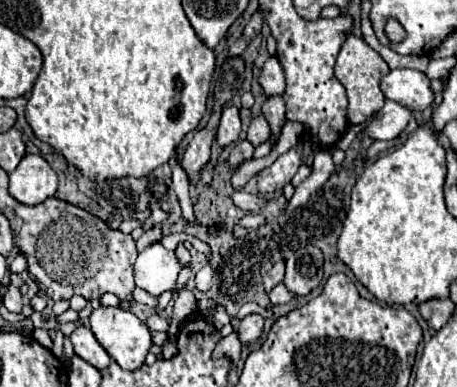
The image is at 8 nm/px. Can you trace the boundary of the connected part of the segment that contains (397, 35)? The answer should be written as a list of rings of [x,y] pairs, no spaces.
[[[389,17],[389,21],[385,23],[385,35],[391,41],[403,41],[405,39],[405,29],[401,29],[399,21],[393,21],[393,17]]]

